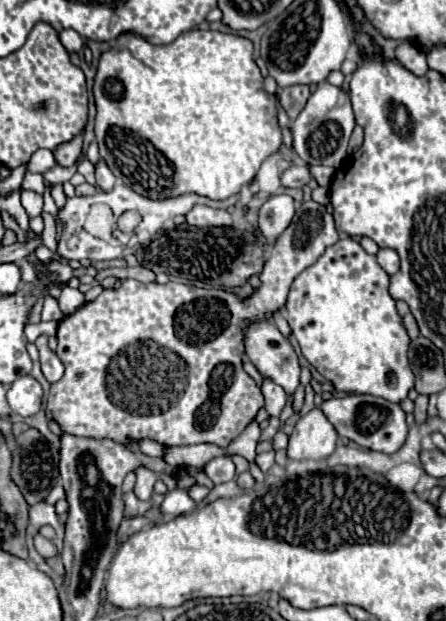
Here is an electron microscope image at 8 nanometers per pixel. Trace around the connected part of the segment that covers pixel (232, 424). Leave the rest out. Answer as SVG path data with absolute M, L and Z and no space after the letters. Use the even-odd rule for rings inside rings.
M310 200L310 202L302 202L300 208L296 210L292 224L278 238L278 242L274 244L272 256L266 260L264 270L260 272L260 286L254 288L252 294L246 296L246 298L240 298L238 294L228 292L228 290L204 290L204 288L176 284L176 282L168 282L168 284L160 286L160 284L142 284L138 280L124 280L122 286L120 286L120 290L102 290L102 294L94 302L84 304L72 316L64 318L58 324L58 334L56 334L56 338L58 338L58 350L56 350L56 354L62 360L62 364L66 366L66 372L64 372L62 380L54 382L52 388L50 388L48 404L46 404L46 418L54 420L64 430L64 434L82 436L82 438L96 438L96 440L108 438L108 440L114 440L114 442L150 438L150 440L156 440L156 442L166 444L166 446L186 446L200 444L200 442L212 442L212 444L218 444L218 446L228 446L230 440L234 440L256 418L258 410L264 408L260 386L246 374L246 370L242 366L242 354L244 354L244 348L242 348L242 328L246 328L246 324L250 324L250 320L258 320L258 316L266 316L266 320L272 320L274 314L284 308L292 280L302 270L306 270L310 264L316 264L318 256L322 256L322 252L330 244L336 244L336 242L338 242L338 232L334 228L332 214L328 214L324 206L320 206L314 200ZM128 410L160 410L160 412L156 412L156 414L136 414L136 412L128 412Z

